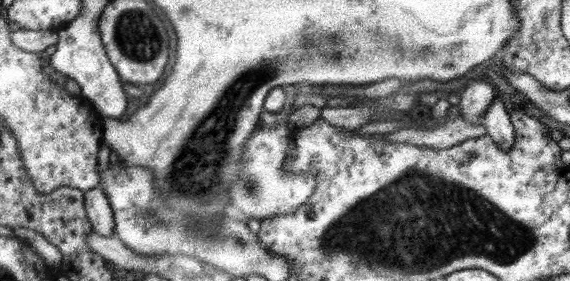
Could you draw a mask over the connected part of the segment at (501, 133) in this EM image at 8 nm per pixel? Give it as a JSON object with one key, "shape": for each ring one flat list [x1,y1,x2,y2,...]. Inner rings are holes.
{"shape":[[499,96,493,99,483,115,481,125,499,148,509,151,515,140,515,129,509,119,509,112]]}

